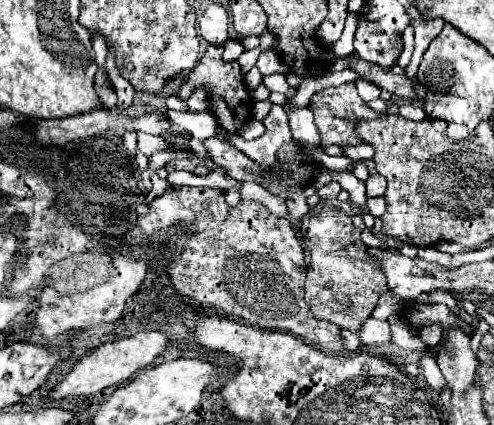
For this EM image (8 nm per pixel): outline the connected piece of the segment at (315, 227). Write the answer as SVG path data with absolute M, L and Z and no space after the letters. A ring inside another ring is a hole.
M338 199L321 201L302 217L298 229L298 239L314 247L314 250L310 250L314 252L306 253L310 255L307 256L304 301L316 319L328 319L350 333L360 331L362 323L378 305L380 295L388 291L386 275L380 263L366 253L368 247L360 239L365 228L363 215L364 209L360 213L353 213L350 202ZM338 295L346 295L350 305L346 307L340 303Z

